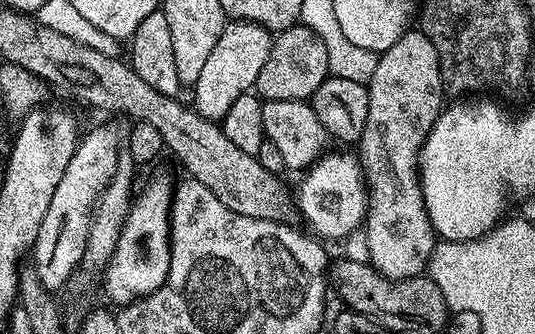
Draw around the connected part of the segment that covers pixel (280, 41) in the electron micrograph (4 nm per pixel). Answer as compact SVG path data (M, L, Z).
M303 24L292 25L273 38L271 55L267 55L267 63L259 70L259 79L255 92L262 101L275 99L295 99L296 101L309 101L313 90L330 76L327 63L327 47L323 47L323 39L315 35Z

